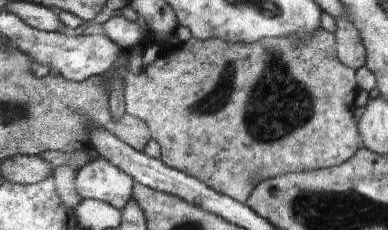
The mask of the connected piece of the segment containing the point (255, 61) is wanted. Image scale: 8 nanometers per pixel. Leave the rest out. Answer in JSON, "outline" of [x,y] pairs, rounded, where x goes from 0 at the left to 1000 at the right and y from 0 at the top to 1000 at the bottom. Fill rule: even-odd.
{"outline":[[[825,122],[784,196],[760,161],[683,161],[660,187],[588,187],[582,174],[490,165],[485,183],[425,200],[397,270],[366,287],[353,326],[332,309],[322,352],[322,478],[332,500],[366,517],[389,557],[397,609],[412,630],[418,674],[410,696],[433,726],[513,778],[549,826],[582,843],[637,891],[644,848],[670,787],[735,752],[776,752],[796,735],[866,726],[902,691],[923,657],[923,565],[912,522],[912,426],[918,426],[918,313],[871,252],[871,174],[863,148]]]}

